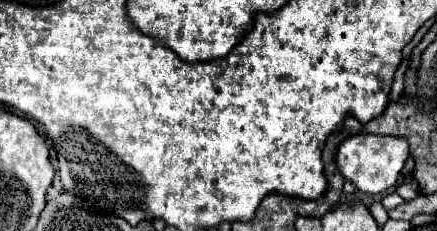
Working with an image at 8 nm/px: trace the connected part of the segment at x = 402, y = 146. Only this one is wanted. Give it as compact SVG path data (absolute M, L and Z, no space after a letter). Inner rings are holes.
M365 132L347 138L345 142L341 142L337 150L337 166L341 174L349 182L353 182L361 192L369 192L369 194L379 194L389 190L397 182L399 172L407 158L409 158L409 142L405 138L365 134Z

